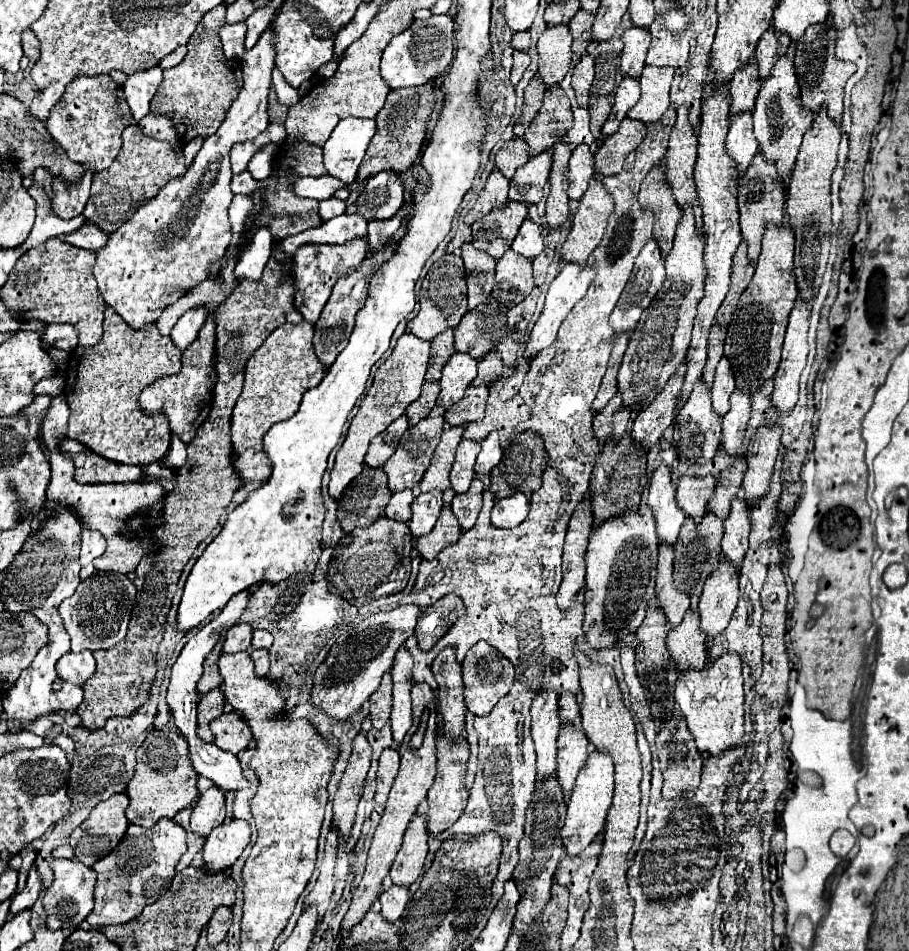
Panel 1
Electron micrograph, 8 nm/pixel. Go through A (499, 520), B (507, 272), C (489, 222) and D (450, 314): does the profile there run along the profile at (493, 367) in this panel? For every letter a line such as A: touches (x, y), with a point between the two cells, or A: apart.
A: apart
B: apart
C: apart
D: apart

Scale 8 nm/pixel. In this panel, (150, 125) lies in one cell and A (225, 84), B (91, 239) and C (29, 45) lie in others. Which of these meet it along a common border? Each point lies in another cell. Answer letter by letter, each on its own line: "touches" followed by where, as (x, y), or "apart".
A: touches (170, 122)
B: apart
C: apart

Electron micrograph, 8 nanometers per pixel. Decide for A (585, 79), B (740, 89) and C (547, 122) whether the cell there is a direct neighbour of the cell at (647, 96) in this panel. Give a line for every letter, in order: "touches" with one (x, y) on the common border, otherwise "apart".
A: apart
B: apart
C: apart

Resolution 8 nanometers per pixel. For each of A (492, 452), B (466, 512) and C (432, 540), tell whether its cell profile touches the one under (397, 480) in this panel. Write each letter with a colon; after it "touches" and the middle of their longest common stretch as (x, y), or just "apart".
A: apart
B: apart
C: apart

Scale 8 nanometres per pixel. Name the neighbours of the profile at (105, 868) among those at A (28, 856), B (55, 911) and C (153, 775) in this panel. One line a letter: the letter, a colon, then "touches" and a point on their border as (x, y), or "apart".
A: apart
B: touches (93, 892)
C: touches (153, 824)

